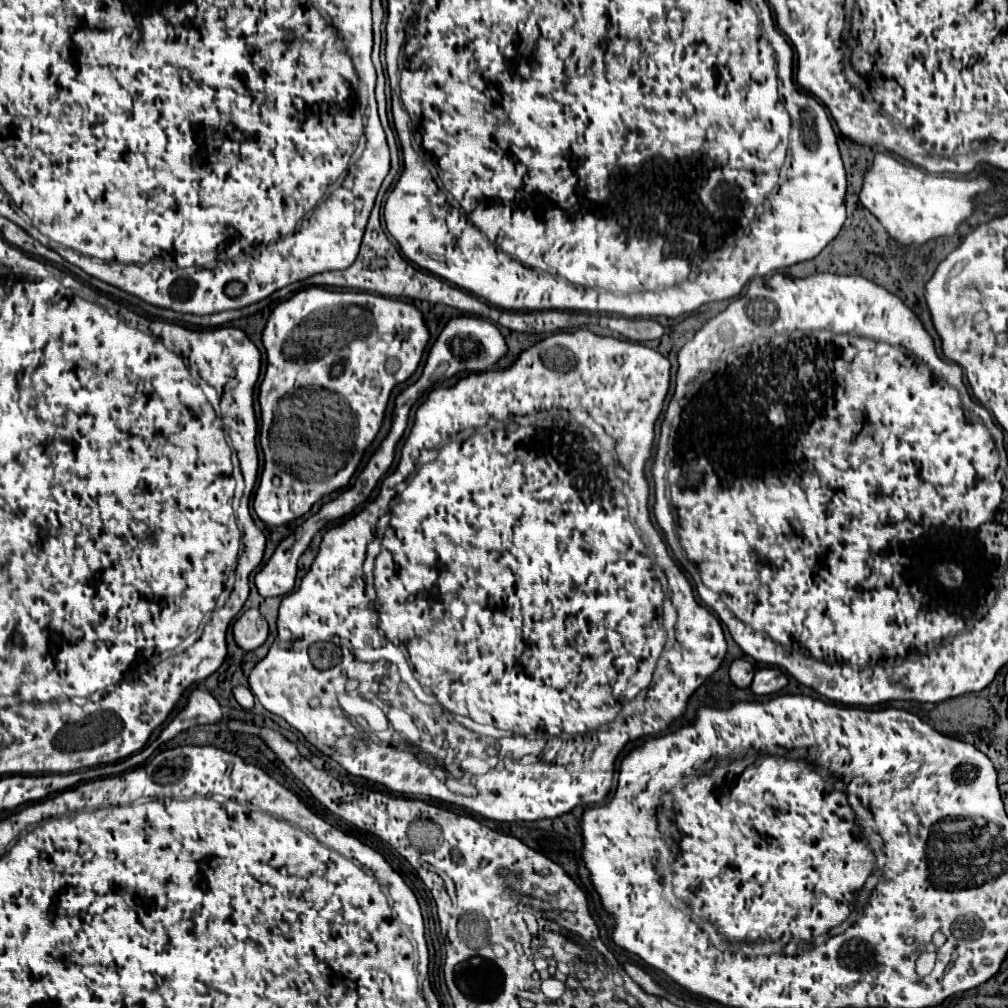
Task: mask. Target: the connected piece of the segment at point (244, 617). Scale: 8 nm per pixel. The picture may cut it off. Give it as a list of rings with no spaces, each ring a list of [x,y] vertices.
[[[250,609],[246,613],[240,615],[240,619],[234,623],[232,627],[232,635],[234,641],[240,649],[244,651],[254,651],[256,647],[260,647],[266,637],[268,637],[268,623],[266,619],[260,615],[260,611]]]

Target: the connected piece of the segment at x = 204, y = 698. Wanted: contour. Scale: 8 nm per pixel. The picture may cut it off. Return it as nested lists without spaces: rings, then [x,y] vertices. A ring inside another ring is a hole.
[[[194,689],[188,695],[186,705],[182,707],[182,711],[162,729],[160,737],[148,745],[145,749],[146,756],[151,756],[164,741],[170,741],[172,737],[176,737],[180,731],[186,731],[194,725],[208,725],[208,723],[218,723],[222,719],[222,709],[218,705],[218,701],[208,693],[208,691],[200,691]]]

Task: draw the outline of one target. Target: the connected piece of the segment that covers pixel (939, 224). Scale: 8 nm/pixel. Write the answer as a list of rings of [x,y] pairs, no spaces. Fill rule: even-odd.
[[[876,153],[872,165],[864,173],[860,203],[878,219],[890,238],[898,242],[900,247],[910,247],[956,235],[960,223],[974,213],[976,197],[994,189],[996,185],[990,181],[988,173],[982,173],[976,179],[930,175],[914,165],[900,163],[886,153]]]

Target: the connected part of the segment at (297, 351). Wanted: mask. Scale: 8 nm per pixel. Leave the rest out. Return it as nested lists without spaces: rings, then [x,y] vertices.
[[[306,287],[302,291],[298,291],[294,297],[282,301],[280,305],[276,305],[266,321],[266,327],[262,331],[262,343],[268,355],[268,365],[266,365],[266,373],[264,379],[260,383],[260,393],[258,393],[258,403],[260,403],[260,449],[264,453],[264,467],[262,467],[262,475],[260,475],[260,483],[256,487],[254,493],[254,511],[258,515],[258,519],[262,523],[266,523],[268,527],[280,527],[280,525],[288,525],[292,521],[296,521],[298,517],[306,515],[312,505],[316,501],[320,501],[322,497],[334,493],[336,489],[344,489],[348,487],[352,475],[356,473],[366,449],[370,447],[370,443],[374,441],[374,437],[378,435],[382,421],[384,421],[384,411],[386,411],[386,403],[388,397],[392,393],[392,389],[398,383],[404,383],[408,377],[414,375],[414,371],[418,369],[418,363],[422,359],[422,353],[428,345],[430,333],[428,333],[428,325],[422,317],[422,311],[414,305],[414,303],[406,303],[406,301],[398,301],[398,299],[388,299],[382,295],[374,295],[374,293],[362,293],[362,291],[334,291],[334,289],[326,289],[326,287]]]

